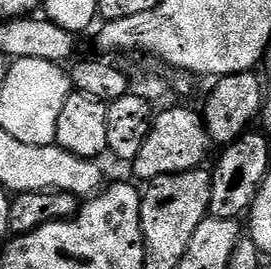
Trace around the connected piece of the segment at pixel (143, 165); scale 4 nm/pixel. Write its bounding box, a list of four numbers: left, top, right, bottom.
[129,108,213,182]

